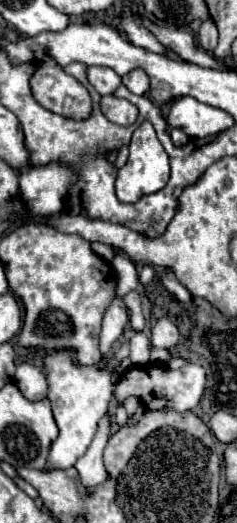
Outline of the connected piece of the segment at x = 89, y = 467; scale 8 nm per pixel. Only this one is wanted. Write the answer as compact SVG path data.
M106 415L98 427L98 433L96 433L90 449L74 465L78 475L80 475L80 483L88 495L94 493L94 489L108 479L106 469L102 465L102 451L104 451L104 445L106 445L110 435L112 435L112 421L110 421L110 415Z

